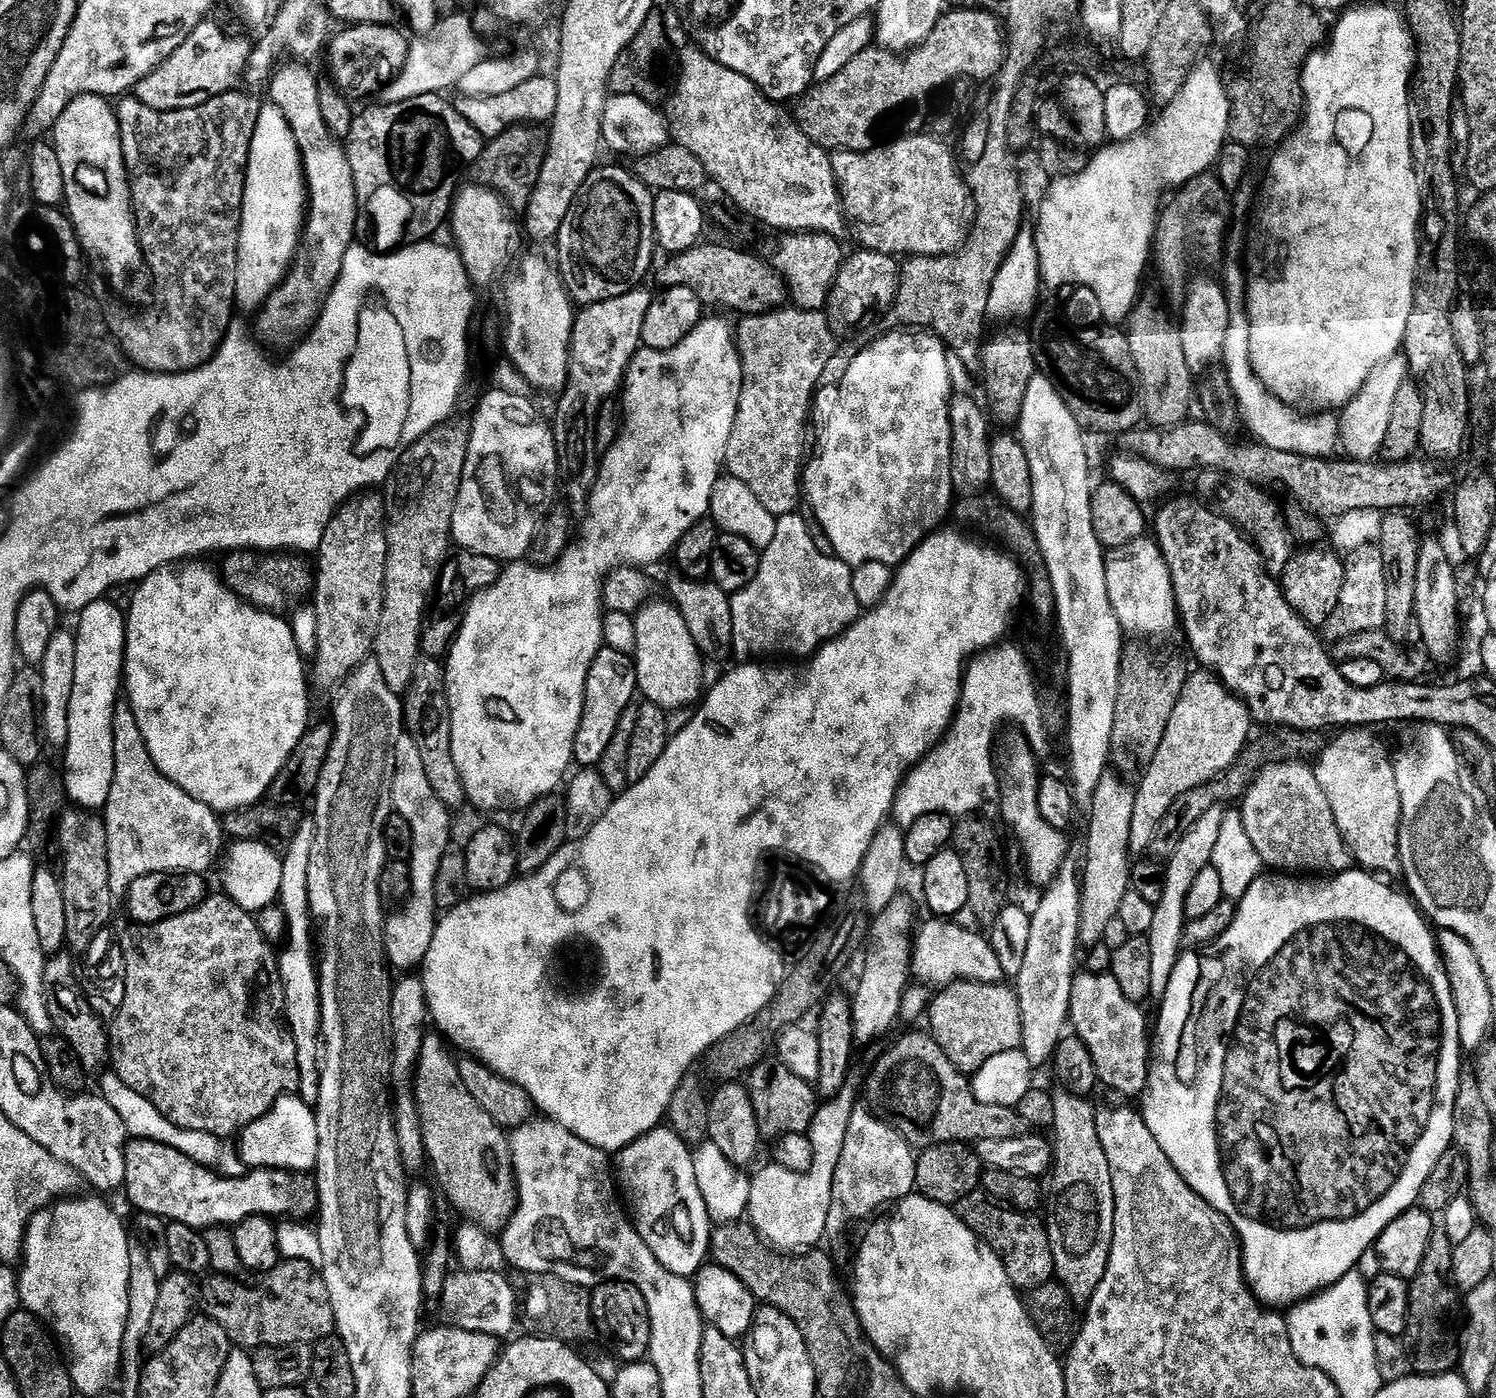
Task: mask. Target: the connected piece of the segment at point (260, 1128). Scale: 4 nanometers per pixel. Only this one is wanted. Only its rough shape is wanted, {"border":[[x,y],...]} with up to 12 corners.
{"border":[[280,1094],[247,1127],[247,1167],[309,1173],[320,1120]]}

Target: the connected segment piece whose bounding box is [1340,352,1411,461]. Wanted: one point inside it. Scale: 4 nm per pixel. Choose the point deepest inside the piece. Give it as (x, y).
(1364, 422)

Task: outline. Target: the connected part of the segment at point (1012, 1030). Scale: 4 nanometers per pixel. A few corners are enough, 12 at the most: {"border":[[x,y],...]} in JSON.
{"border":[[954,980],[926,1008],[961,1073],[1021,1047],[1007,983]]}

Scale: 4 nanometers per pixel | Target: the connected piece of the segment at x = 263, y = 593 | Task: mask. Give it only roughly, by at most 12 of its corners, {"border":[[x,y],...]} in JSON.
{"border":[[233,550],[224,585],[262,612],[285,614],[314,584],[296,556]]}

